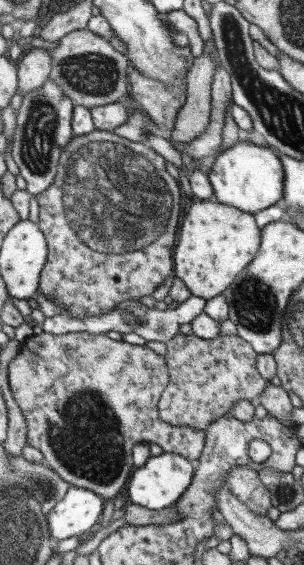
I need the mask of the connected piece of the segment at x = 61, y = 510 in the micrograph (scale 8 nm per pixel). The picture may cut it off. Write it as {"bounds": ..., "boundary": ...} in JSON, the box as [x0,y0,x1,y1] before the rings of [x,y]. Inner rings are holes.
{"bounds":[47,486,104,541],"boundary":[[[71,486],[65,497],[47,515],[53,541],[70,536],[80,536],[96,530],[101,522],[104,506],[103,497],[92,490]]]}

